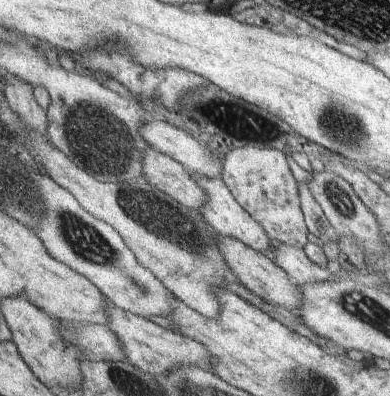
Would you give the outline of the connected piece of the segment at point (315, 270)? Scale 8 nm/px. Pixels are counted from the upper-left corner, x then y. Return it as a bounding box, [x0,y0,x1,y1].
[273,244,337,286]

